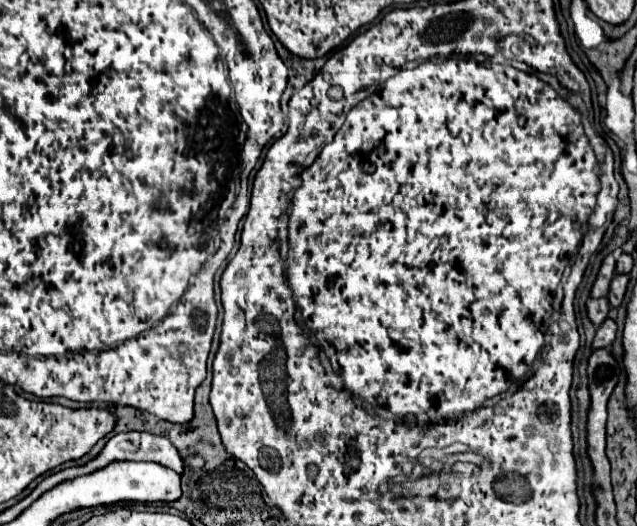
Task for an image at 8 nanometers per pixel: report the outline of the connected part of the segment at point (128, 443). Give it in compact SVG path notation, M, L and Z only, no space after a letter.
M128 431L128 433L116 433L106 445L104 449L100 451L100 455L92 461L88 461L86 465L78 465L78 467L68 467L68 469L62 469L58 473L52 473L50 477L42 479L42 489L52 489L54 485L58 485L60 481L66 481L70 477L76 477L76 475L86 475L90 473L92 469L98 469L102 465L108 465L110 461L154 461L154 463L160 463L164 467L170 467L174 469L176 473L182 473L184 469L184 463L176 451L176 447L166 439L166 437L160 437L160 435L152 435L152 433L138 433L138 431Z

